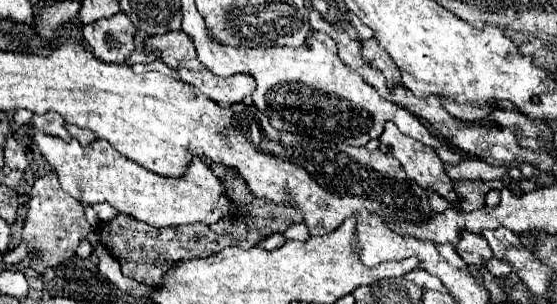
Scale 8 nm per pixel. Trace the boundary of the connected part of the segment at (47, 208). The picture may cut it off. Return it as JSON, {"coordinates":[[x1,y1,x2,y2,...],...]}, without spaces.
{"coordinates":[[46,173,44,177,40,177,30,191,30,209,28,209,26,225,22,229,22,239,28,241,28,251,42,253,42,259,32,263,32,267,38,273,44,273,46,267,72,259,78,243,86,239,88,231,92,231,92,227,86,221,82,203,60,189,56,173]]}

